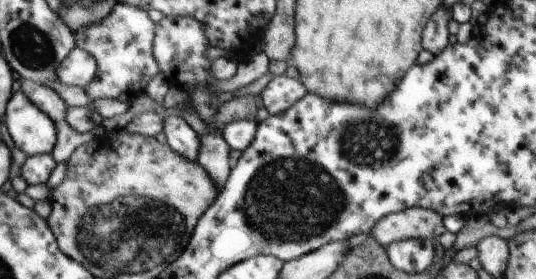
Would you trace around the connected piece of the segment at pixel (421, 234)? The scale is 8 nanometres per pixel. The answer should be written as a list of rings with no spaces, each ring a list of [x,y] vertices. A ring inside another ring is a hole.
[[[412,207],[387,214],[379,220],[371,235],[383,247],[408,239],[436,239],[446,232],[442,217],[432,209]]]

